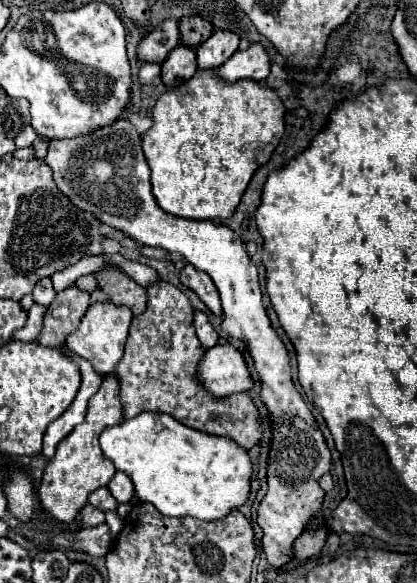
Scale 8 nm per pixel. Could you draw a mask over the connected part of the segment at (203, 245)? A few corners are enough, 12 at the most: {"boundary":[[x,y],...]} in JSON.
{"boundary":[[128,120],[52,140],[80,210],[214,280],[272,420],[256,522],[286,566],[332,458],[292,384],[258,268],[226,224],[158,210]]}

